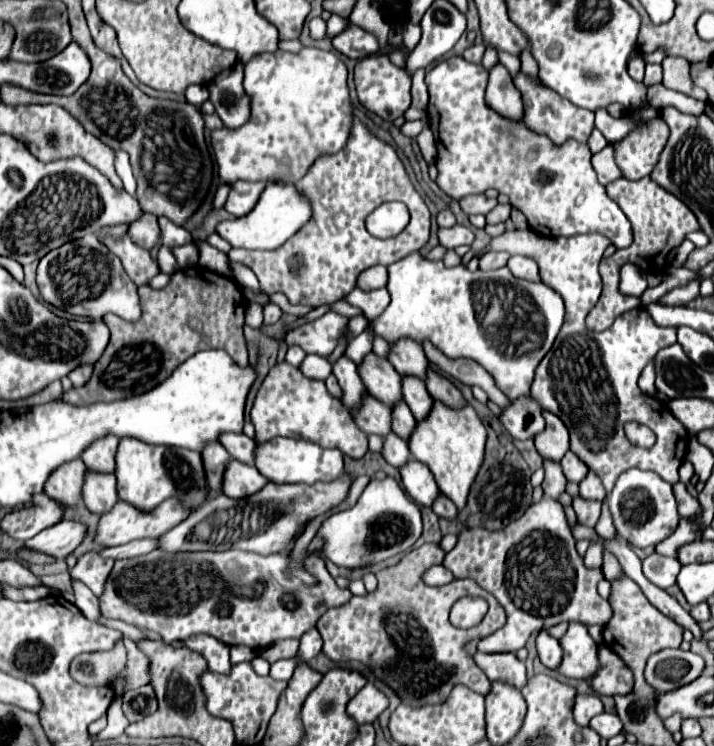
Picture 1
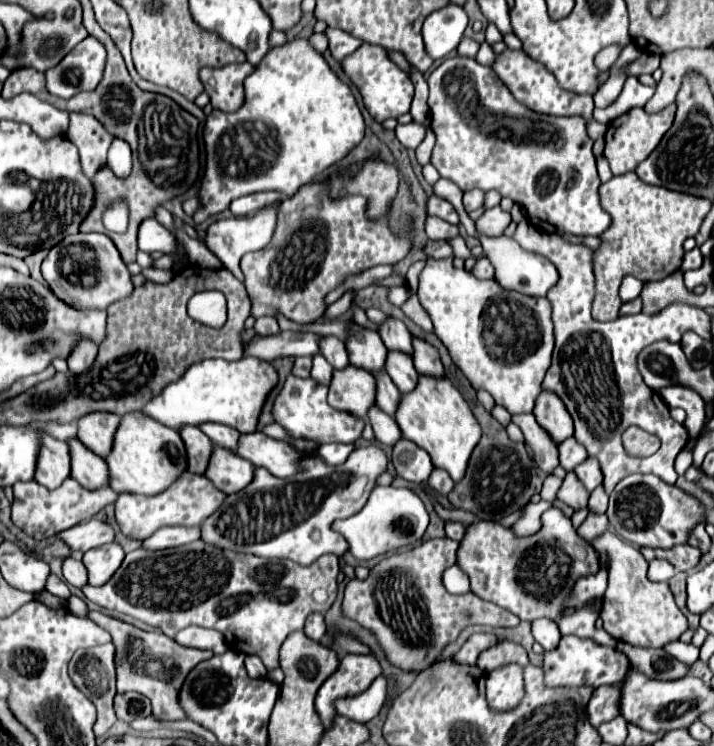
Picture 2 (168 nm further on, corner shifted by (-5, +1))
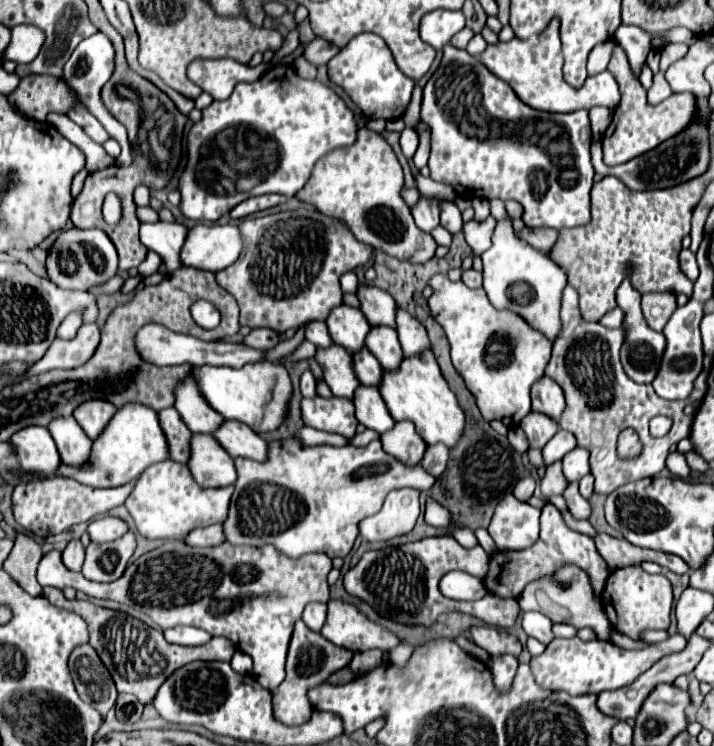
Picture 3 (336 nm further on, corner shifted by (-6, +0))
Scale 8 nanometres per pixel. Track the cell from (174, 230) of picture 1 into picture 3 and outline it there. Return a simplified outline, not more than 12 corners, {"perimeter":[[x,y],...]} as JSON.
{"perimeter":[[148,186],[134,188],[134,202],[138,206],[150,204]]}

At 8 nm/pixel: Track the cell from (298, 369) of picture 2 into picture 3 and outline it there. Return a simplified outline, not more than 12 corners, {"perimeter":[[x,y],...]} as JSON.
{"perimeter":[[310,370],[302,374],[300,388],[306,398],[316,396],[316,380]]}

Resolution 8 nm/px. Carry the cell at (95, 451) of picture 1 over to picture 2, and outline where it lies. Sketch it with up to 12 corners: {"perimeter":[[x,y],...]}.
{"perimeter":[[115,413],[83,415],[77,439],[107,459],[121,417]]}

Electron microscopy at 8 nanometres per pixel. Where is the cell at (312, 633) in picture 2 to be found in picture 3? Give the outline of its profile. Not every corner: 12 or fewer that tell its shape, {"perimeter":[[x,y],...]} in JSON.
{"perimeter":[[306,604],[302,620],[310,630],[320,632],[326,622],[326,604]]}

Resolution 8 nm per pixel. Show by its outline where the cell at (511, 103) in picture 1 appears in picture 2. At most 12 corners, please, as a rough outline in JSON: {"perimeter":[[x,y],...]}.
{"perimeter":[[481,43],[477,61],[491,67],[495,53],[489,43]]}

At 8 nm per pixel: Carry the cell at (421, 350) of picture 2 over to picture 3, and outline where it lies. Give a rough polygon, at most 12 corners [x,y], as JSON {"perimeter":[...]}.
{"perimeter":[[396,308],[396,332],[404,356],[430,346],[426,328]]}

